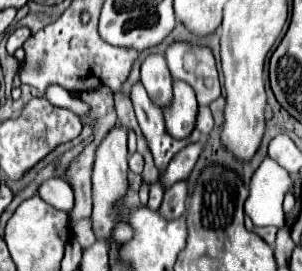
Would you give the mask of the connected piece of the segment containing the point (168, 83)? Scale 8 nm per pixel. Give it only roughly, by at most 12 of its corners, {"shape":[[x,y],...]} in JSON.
{"shape":[[163,55],[141,65],[141,83],[157,107],[173,101],[173,79]]}

